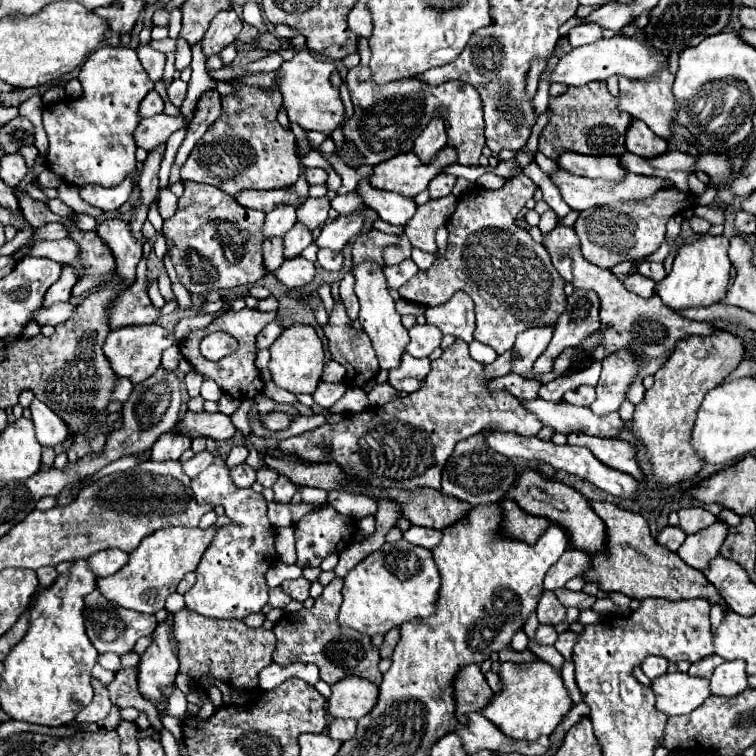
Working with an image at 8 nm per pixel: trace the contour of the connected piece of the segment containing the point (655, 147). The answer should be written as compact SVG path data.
M634 121L626 133L626 149L630 153L652 159L652 157L664 155L668 151L668 141L654 135L654 131L646 123Z

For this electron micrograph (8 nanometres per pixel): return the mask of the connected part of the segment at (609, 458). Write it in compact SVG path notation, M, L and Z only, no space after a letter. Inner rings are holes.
M574 433L574 435L568 435L568 445L588 447L594 453L594 457L600 459L604 465L608 465L612 469L620 469L620 471L636 477L636 479L642 479L642 471L638 469L634 447L626 441Z

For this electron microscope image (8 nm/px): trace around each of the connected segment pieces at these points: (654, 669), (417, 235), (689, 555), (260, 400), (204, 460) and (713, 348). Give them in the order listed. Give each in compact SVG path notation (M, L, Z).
M648 657L642 663L642 671L646 673L648 679L656 679L656 677L664 675L666 669L668 669L668 661L664 657Z
M446 195L442 199L432 199L426 205L420 205L416 215L408 221L404 233L410 239L412 247L418 247L422 251L428 253L436 253L436 243L434 243L434 233L440 225L444 225L454 207L456 207L456 197L454 195Z
M716 521L712 527L706 527L696 535L688 535L682 547L678 549L678 555L690 567L706 571L710 567L710 561L720 555L720 547L726 535L728 535L728 523Z
M263 393L258 395L254 401L257 404L259 414L262 416L272 412L275 408L275 402Z
M202 451L184 463L184 473L188 477L196 477L196 475L200 475L200 471L208 469L212 463L214 463L214 455L210 451Z
M716 331L712 337L682 339L672 357L654 375L654 385L646 391L642 403L636 405L632 417L632 433L644 445L646 457L654 469L660 489L690 481L702 469L702 461L692 451L690 433L704 395L722 383L742 361L744 341L726 331Z

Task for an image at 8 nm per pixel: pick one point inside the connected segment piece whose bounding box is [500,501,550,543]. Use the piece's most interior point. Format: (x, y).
(517, 523)

